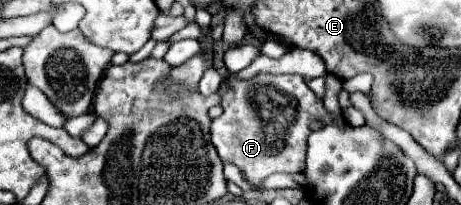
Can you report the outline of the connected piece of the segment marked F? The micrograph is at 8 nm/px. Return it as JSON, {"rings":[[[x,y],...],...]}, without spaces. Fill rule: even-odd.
{"rings":[[[227,75],[227,89],[221,97],[223,115],[211,123],[211,141],[221,157],[237,165],[243,177],[259,187],[259,183],[271,173],[301,173],[305,169],[307,137],[311,133],[309,123],[313,119],[325,125],[335,123],[325,111],[313,91],[305,85],[301,75],[257,75],[243,81],[235,75]],[[273,127],[273,133],[265,129]]]}

